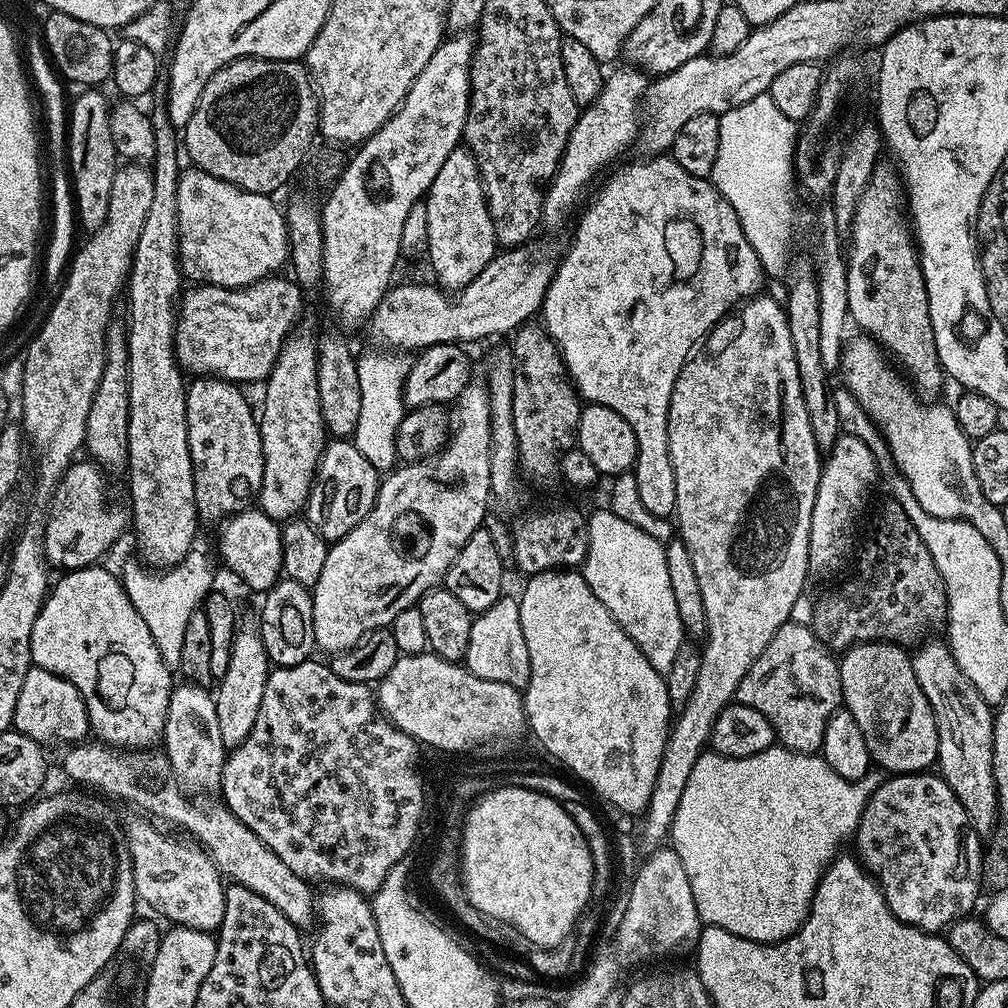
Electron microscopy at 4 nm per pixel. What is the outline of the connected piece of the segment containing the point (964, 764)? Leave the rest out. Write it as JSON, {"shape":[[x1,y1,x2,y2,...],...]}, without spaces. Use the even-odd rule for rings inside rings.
{"shape":[[943,639,928,640,917,652,911,653,914,666,914,678,918,678,918,686,922,686,922,694,926,694,926,702,930,702,930,710,934,714,934,726,938,726,938,754,936,764,939,775,954,790,958,802,966,810,969,822,981,834,987,834,998,824,998,805,996,802,996,783,992,774,992,718,993,709,984,701,982,694,974,690,970,678,962,674,958,662,954,662,952,651]]}

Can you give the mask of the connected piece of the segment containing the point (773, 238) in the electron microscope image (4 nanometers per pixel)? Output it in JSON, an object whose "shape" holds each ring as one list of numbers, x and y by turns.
{"shape":[[768,93,759,95,750,102,735,107,734,110,721,113,719,117,718,153,709,179,722,196,735,207,746,240,764,267,765,277,787,277,790,269,790,242,796,220,795,149,799,136,797,121,782,114,782,110,775,105]]}

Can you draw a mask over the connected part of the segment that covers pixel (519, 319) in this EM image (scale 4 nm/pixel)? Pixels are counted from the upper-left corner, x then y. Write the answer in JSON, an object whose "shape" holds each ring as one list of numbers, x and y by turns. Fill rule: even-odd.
{"shape":[[521,246,501,251,488,263,486,270,474,278,474,282,455,294,436,286,431,288,428,284,397,283,389,288,382,302,378,302,370,327,384,343,381,345,392,350,423,350,435,344,468,346,471,340,484,340,487,336,507,337,529,323,535,312,537,315,543,309,558,265,555,259,547,260,542,253,528,250]]}

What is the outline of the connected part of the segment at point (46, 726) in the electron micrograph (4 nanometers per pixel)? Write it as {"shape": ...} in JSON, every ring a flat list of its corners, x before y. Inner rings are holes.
{"shape":[[33,666,28,669,22,682,22,690,18,690,12,728,41,746,71,746,81,743,90,732,86,702,73,684,66,682,58,674,50,674,50,670]]}

